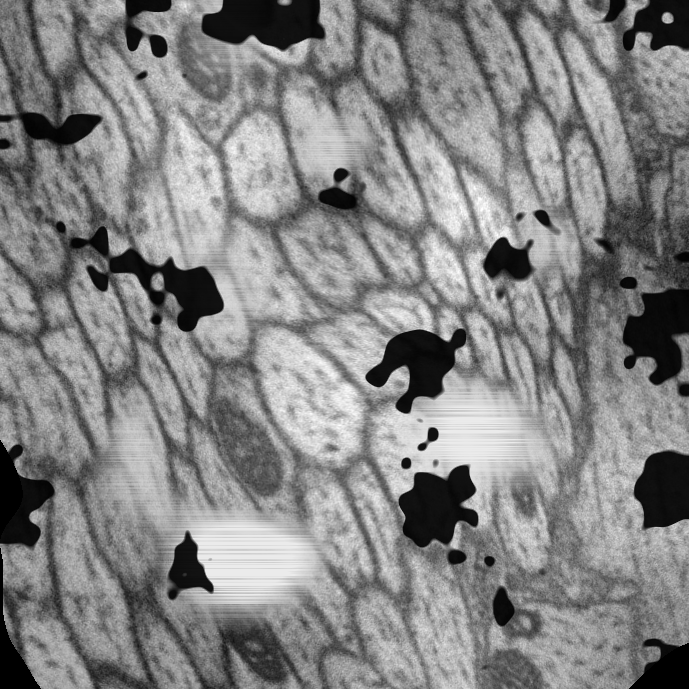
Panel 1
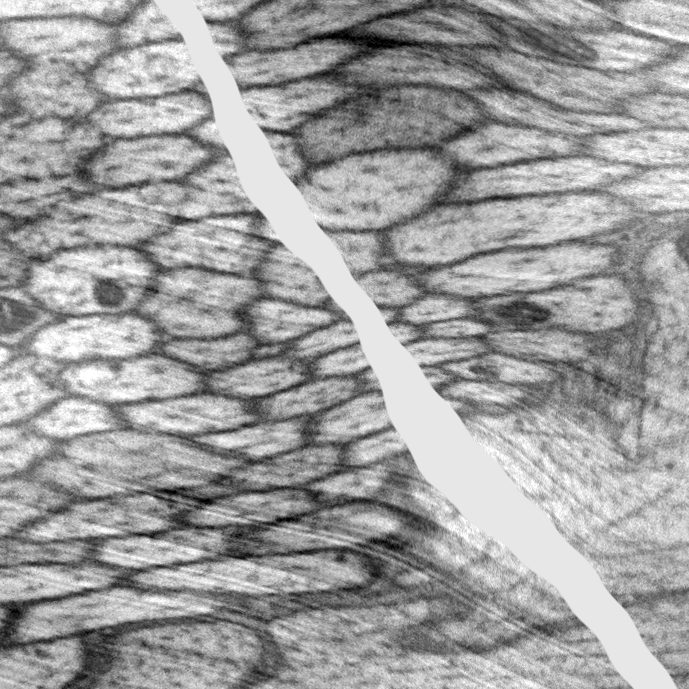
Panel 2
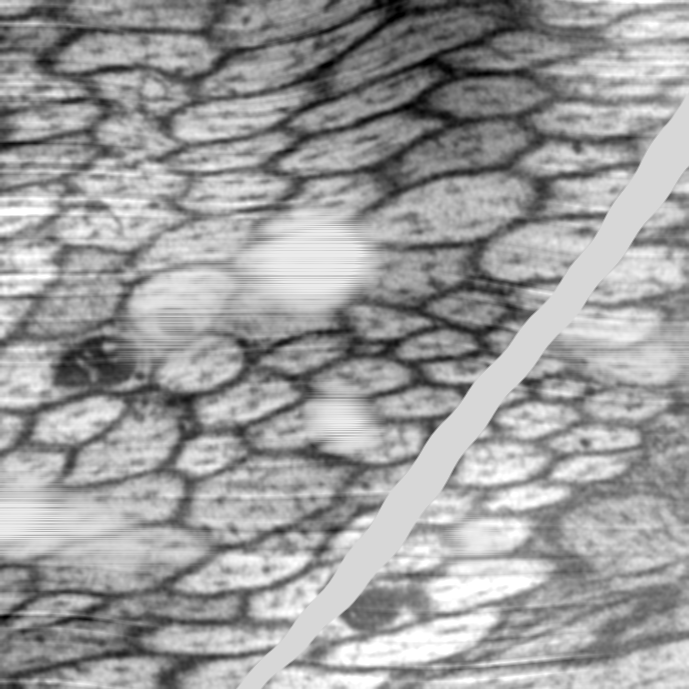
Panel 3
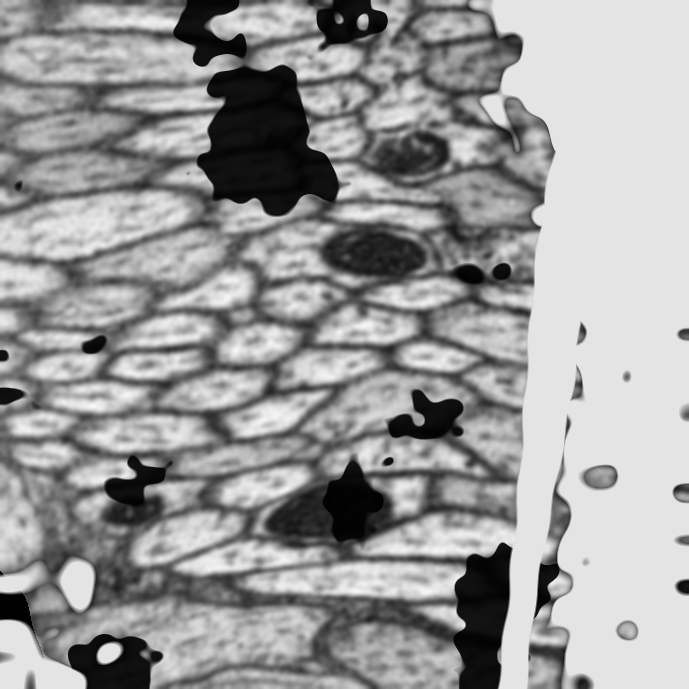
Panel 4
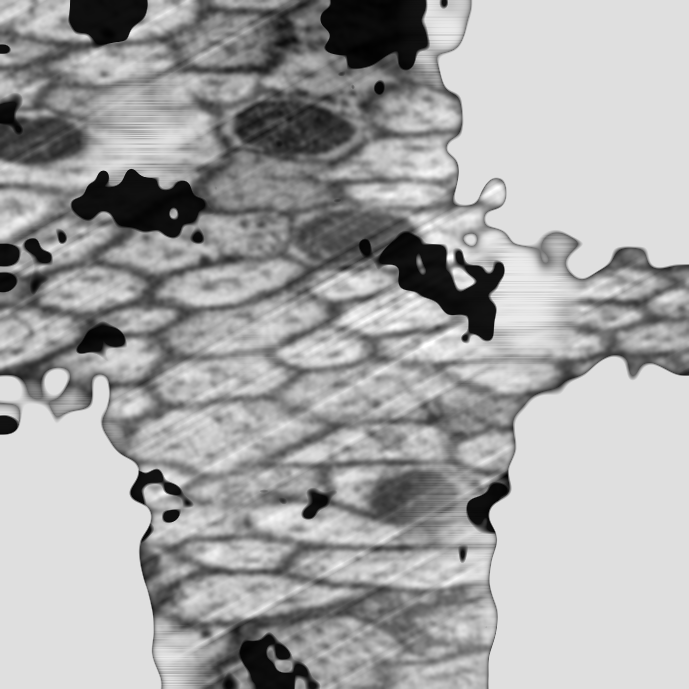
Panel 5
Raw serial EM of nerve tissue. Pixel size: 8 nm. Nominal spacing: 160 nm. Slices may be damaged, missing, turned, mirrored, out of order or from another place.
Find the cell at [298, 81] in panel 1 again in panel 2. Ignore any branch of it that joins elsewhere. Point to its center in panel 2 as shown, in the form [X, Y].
[74, 339]

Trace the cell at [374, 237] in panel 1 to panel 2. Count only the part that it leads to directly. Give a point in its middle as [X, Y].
[227, 352]

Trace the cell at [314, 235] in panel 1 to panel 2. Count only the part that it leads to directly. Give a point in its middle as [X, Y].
[190, 303]

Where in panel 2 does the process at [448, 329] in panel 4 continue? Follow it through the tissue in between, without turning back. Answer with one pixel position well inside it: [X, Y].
[16, 394]

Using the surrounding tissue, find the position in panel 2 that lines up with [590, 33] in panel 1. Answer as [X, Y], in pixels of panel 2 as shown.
[90, 603]

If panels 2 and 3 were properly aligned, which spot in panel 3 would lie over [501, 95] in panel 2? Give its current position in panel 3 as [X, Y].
[503, 113]

